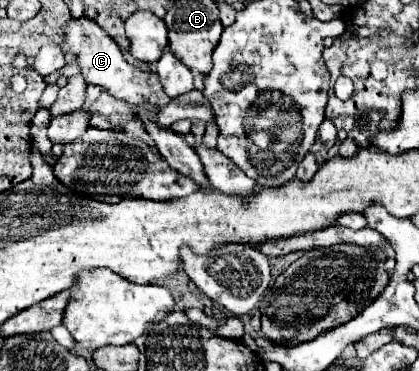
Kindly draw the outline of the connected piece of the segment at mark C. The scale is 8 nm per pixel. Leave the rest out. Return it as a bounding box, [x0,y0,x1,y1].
[60,16,170,106]

